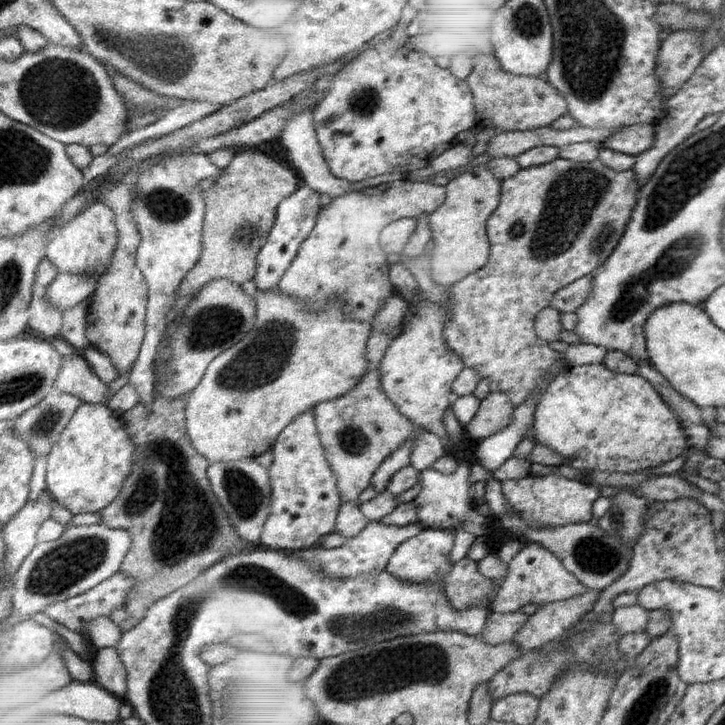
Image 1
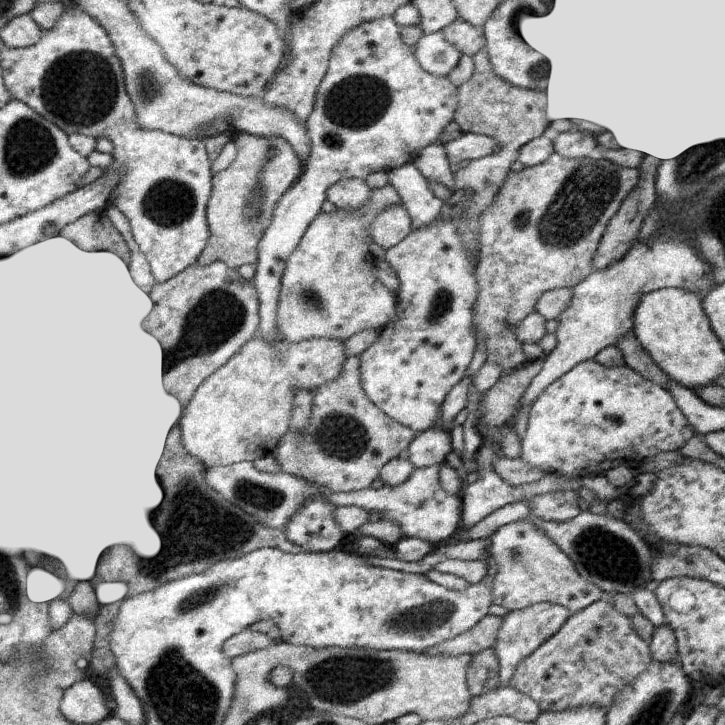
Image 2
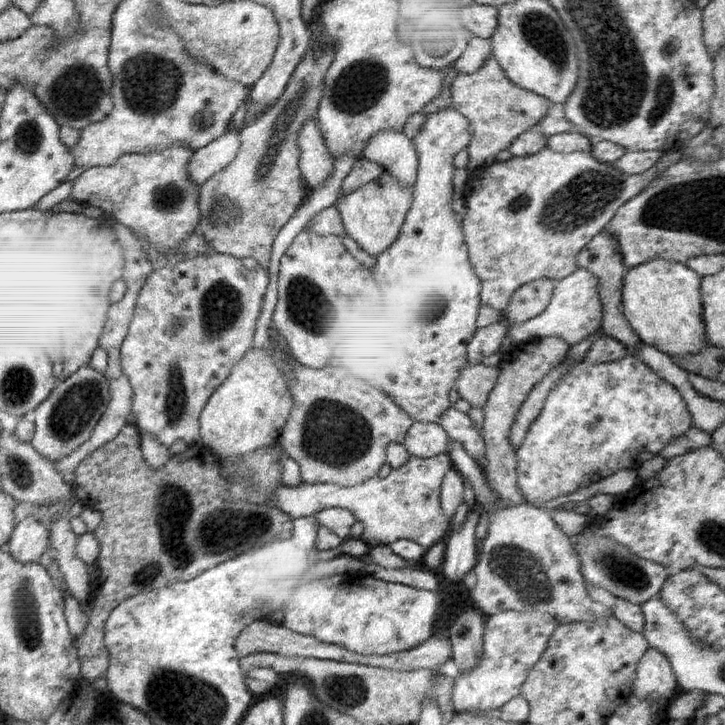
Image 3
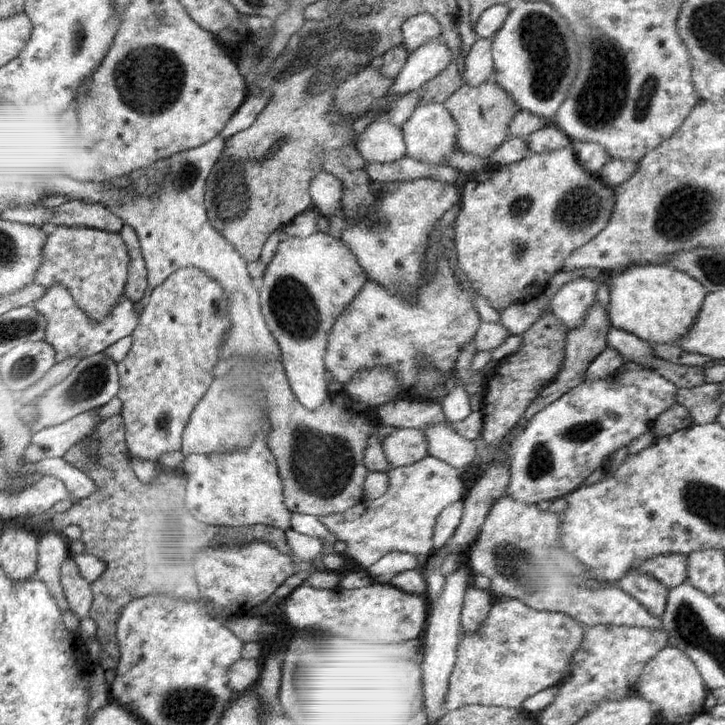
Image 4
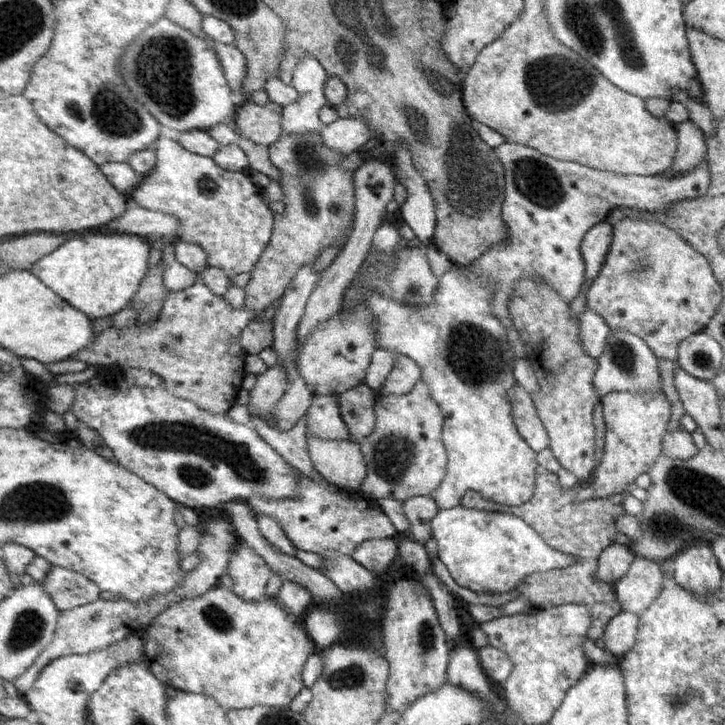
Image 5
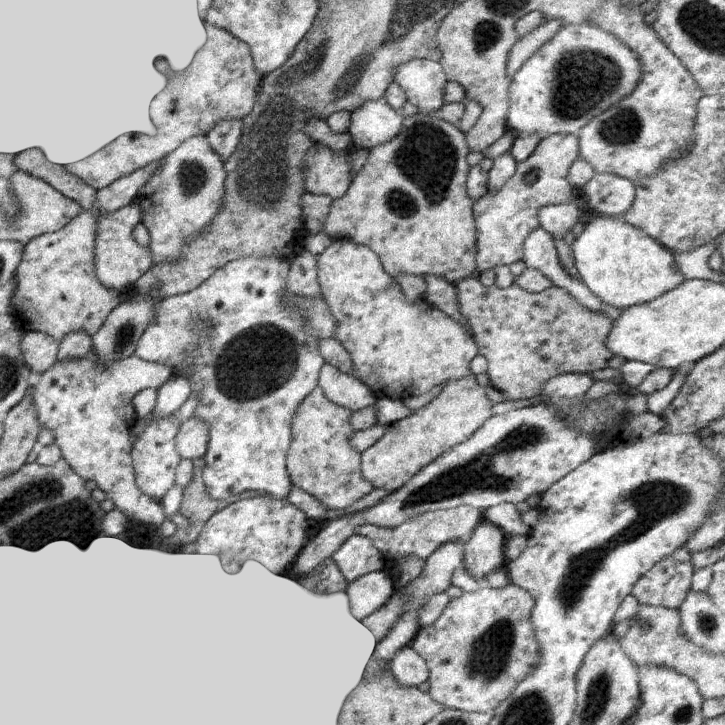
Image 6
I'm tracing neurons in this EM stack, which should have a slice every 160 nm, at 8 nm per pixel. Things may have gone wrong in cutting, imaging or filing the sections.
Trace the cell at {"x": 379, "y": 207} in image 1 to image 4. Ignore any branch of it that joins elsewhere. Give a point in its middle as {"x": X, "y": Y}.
{"x": 306, "y": 283}

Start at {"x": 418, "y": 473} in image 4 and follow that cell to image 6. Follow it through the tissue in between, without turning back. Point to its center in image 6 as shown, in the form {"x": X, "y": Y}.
{"x": 421, "y": 536}

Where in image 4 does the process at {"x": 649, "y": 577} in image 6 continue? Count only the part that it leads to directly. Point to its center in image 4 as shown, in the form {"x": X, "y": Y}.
{"x": 654, "y": 596}

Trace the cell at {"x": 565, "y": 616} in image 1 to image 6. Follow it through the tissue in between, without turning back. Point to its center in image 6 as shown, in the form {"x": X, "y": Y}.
{"x": 481, "y": 649}

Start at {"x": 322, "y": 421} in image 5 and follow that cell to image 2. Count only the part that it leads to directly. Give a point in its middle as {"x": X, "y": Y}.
{"x": 431, "y": 448}

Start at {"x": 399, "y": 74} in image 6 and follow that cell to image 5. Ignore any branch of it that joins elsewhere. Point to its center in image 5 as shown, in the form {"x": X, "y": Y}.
{"x": 301, "y": 118}

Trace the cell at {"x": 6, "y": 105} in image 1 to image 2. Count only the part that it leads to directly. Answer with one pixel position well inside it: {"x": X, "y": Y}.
{"x": 72, "y": 76}

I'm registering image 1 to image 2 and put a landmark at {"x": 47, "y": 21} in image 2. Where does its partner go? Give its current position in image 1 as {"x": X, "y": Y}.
{"x": 29, "y": 26}

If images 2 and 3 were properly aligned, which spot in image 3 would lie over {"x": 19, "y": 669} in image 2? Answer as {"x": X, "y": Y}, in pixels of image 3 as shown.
{"x": 15, "y": 672}

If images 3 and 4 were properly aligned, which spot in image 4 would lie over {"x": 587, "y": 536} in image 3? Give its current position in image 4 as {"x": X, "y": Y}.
{"x": 591, "y": 526}

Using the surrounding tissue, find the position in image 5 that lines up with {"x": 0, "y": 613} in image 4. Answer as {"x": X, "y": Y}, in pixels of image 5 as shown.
{"x": 716, "y": 599}

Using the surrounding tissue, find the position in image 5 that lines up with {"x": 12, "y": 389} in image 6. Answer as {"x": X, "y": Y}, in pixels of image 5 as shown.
{"x": 714, "y": 382}

